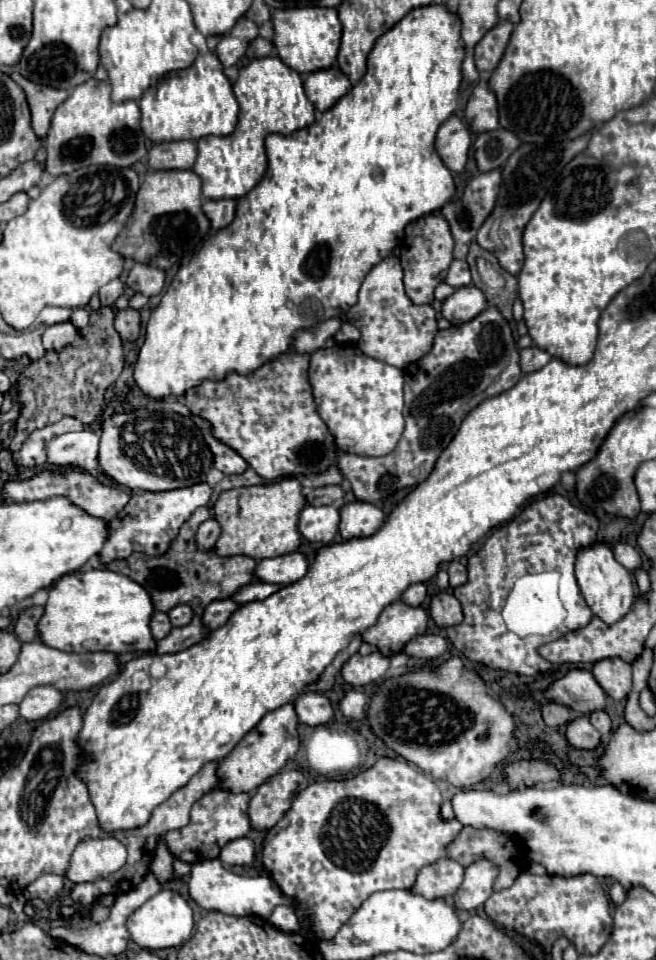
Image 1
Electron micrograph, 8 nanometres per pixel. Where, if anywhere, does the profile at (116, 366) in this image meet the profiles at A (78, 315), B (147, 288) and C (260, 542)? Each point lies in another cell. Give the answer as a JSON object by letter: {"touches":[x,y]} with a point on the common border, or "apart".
{"A":{"touches":[88,321]},"B":"apart","C":"apart"}

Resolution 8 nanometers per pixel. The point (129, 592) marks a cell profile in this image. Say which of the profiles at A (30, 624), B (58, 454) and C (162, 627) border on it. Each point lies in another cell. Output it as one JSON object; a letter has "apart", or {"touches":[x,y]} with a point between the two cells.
{"A":{"touches":[38,623]},"B":"apart","C":{"touches":[149,627]}}

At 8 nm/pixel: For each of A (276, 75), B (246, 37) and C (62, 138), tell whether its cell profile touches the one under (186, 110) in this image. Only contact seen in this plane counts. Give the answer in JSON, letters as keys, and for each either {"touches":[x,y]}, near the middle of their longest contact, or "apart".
{"A":{"touches":[236,121]},"B":{"touches":[218,58]},"C":{"touches":[140,123]}}

